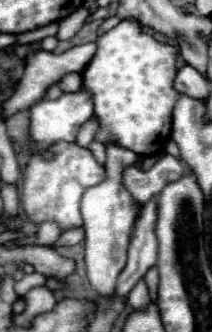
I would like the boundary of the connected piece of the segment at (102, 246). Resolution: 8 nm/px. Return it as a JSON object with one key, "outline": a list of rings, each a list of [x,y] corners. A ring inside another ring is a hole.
{"outline":[[[107,142],[107,178],[105,182],[89,188],[81,202],[81,216],[83,216],[83,228],[85,228],[85,264],[87,264],[87,278],[93,286],[93,290],[101,298],[113,298],[119,272],[125,268],[127,262],[127,248],[131,230],[135,224],[137,204],[133,196],[127,192],[127,188],[121,182],[121,172],[137,162],[137,154],[129,148],[123,148],[117,142]]]}

